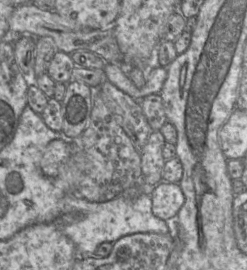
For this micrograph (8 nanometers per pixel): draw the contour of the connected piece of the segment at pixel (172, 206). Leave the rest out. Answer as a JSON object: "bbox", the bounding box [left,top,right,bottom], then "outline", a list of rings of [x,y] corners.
{"bbox":[149,180,185,222],"outline":[[[162,180],[149,189],[153,214],[164,221],[174,222],[185,200],[179,184]]]}

